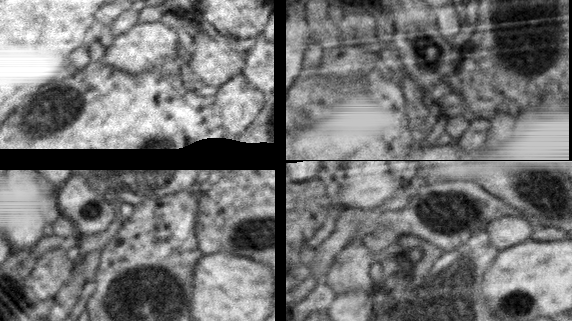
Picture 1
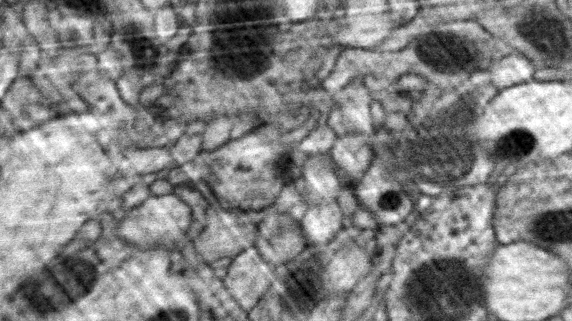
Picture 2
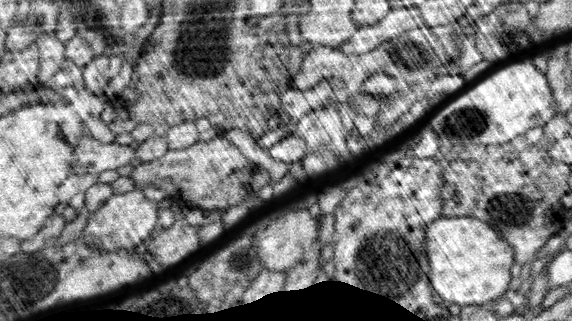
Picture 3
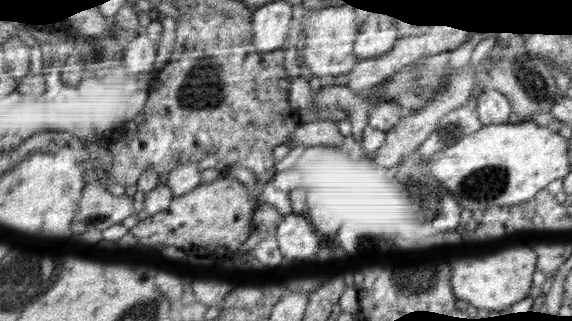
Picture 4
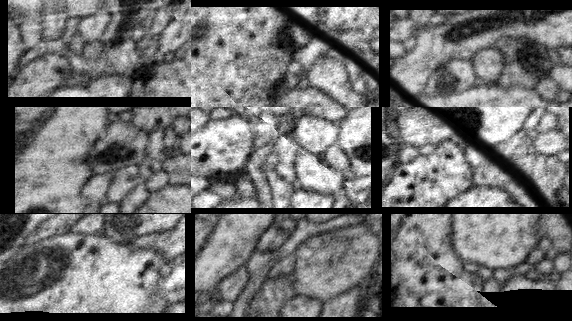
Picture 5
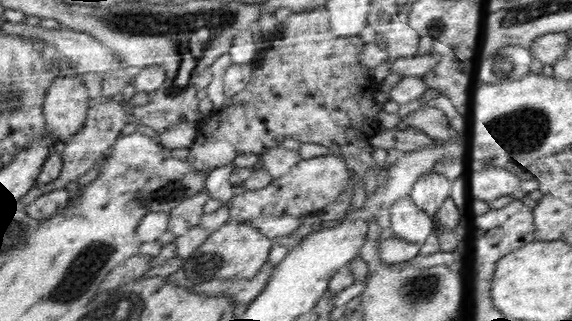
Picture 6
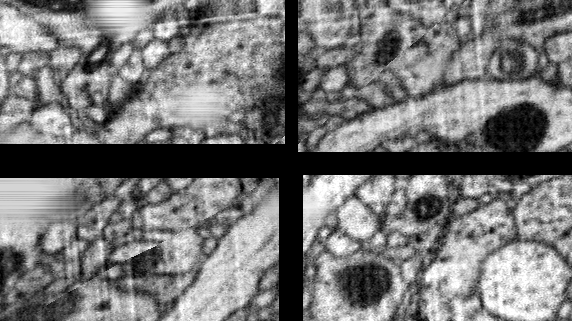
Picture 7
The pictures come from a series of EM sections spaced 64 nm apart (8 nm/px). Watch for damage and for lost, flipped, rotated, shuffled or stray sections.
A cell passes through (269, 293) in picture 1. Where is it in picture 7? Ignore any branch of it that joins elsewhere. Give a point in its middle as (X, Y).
(526, 282)

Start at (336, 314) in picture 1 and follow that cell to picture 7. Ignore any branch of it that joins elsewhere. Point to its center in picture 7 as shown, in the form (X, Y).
(378, 192)

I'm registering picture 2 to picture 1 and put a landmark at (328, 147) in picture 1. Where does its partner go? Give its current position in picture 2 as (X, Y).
(45, 148)

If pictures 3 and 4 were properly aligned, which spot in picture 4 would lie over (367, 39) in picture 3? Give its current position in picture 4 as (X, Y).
(373, 70)

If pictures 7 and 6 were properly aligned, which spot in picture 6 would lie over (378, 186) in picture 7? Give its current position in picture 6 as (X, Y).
(430, 192)

